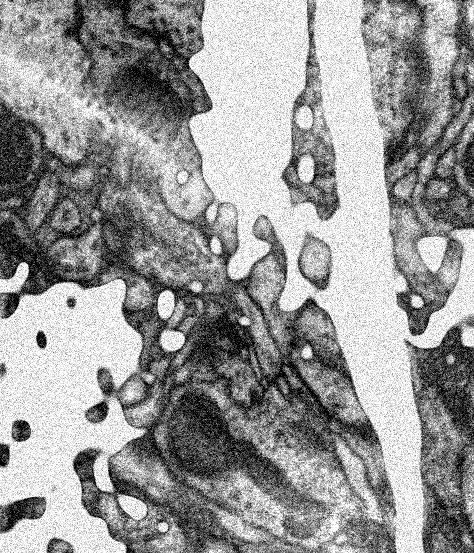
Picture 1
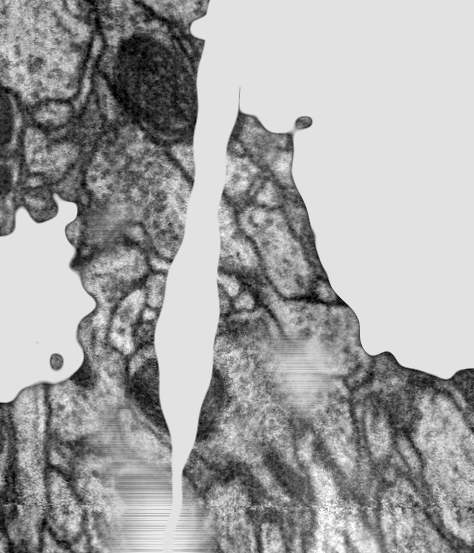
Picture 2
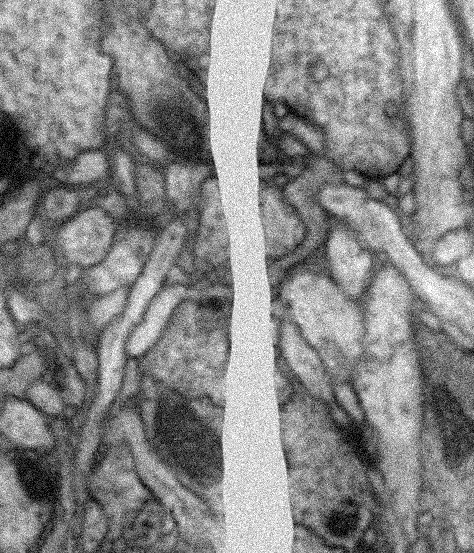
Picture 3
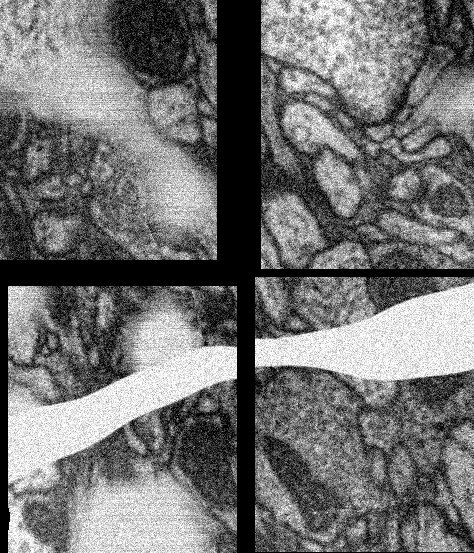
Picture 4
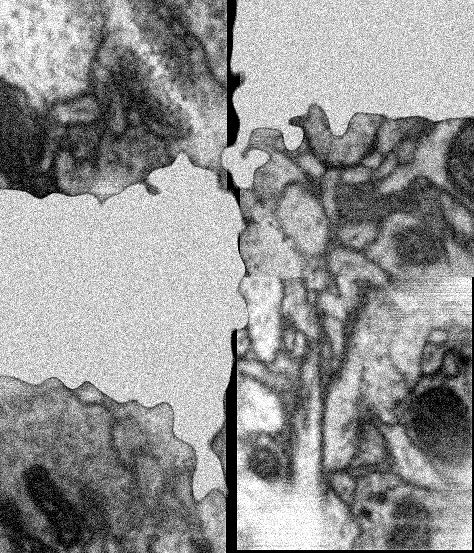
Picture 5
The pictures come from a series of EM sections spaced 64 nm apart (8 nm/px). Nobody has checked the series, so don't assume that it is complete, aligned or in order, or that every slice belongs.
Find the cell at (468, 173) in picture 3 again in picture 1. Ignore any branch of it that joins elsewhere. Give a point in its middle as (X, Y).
(445, 166)

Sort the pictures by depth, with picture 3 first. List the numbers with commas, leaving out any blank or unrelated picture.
3, 1, 4, 5, 2

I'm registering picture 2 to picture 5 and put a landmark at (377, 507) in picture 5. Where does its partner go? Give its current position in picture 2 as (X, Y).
(114, 490)

